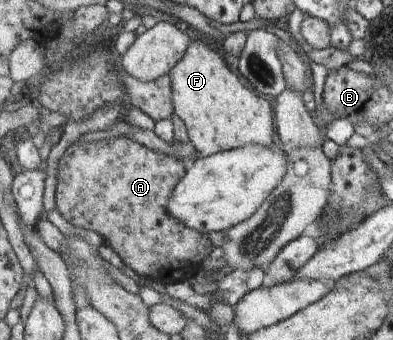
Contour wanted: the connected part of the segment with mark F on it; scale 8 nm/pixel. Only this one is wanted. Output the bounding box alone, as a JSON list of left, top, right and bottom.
[168,36,276,157]

